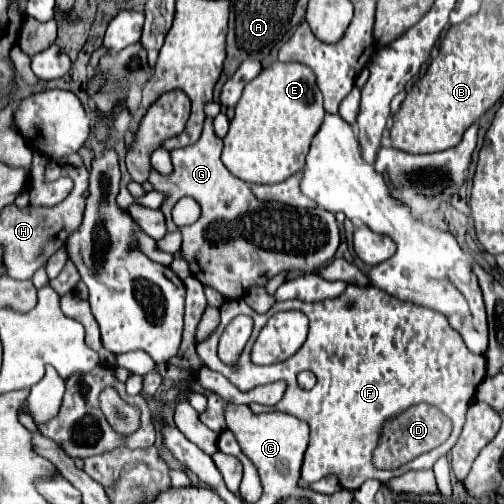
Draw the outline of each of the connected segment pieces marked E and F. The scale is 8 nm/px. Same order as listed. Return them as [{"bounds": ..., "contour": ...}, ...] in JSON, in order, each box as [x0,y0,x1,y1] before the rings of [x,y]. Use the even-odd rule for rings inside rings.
[{"bounds":[222,61,324,183],"contour":[[[276,61],[246,85],[236,105],[236,115],[230,121],[230,129],[224,137],[222,163],[230,169],[232,175],[244,179],[246,183],[280,183],[304,167],[312,137],[318,133],[324,115],[322,93],[316,85],[316,75],[312,69],[300,63]]]},{"bounds":[196,285,486,491],"contour":[[[348,285],[346,291],[336,299],[324,299],[324,301],[316,301],[316,303],[304,303],[304,301],[292,299],[292,301],[284,301],[284,303],[274,303],[272,309],[264,315],[250,309],[244,299],[224,301],[224,305],[220,307],[220,325],[216,327],[216,331],[208,339],[198,343],[196,351],[198,351],[200,359],[206,363],[206,367],[228,377],[230,383],[236,385],[240,391],[248,391],[252,387],[274,383],[274,381],[286,381],[284,397],[274,407],[250,405],[250,409],[254,413],[264,413],[266,409],[268,411],[284,411],[288,415],[294,415],[294,417],[306,421],[310,425],[310,445],[306,449],[306,457],[304,457],[304,465],[302,465],[302,481],[310,485],[322,477],[326,477],[328,473],[336,473],[340,479],[340,485],[344,489],[350,489],[350,491],[356,491],[366,479],[378,479],[380,483],[386,483],[388,479],[404,475],[406,471],[432,469],[434,463],[442,455],[448,455],[448,451],[454,447],[454,443],[462,431],[462,425],[464,425],[464,417],[468,411],[468,399],[472,399],[474,389],[486,377],[486,359],[482,355],[474,355],[472,351],[468,351],[462,337],[456,331],[452,331],[452,327],[448,325],[448,321],[442,313],[432,311],[432,309],[422,307],[422,305],[414,305],[410,301],[400,301],[398,297],[392,297],[392,295],[388,295],[376,287],[362,289],[356,285]],[[286,309],[300,309],[310,319],[310,335],[308,335],[306,343],[298,349],[296,355],[292,355],[290,359],[286,359],[282,363],[264,365],[264,367],[254,365],[250,361],[250,349],[252,349],[260,329],[262,329],[262,321],[268,321],[270,315],[274,315],[278,311],[286,311]],[[240,313],[246,313],[254,319],[254,331],[252,331],[252,337],[248,339],[238,363],[236,365],[224,365],[217,355],[220,335],[222,335],[224,327]],[[306,369],[316,373],[316,379],[318,379],[310,391],[302,391],[296,383],[296,375],[300,371],[306,371]],[[418,403],[434,405],[444,415],[448,415],[454,423],[452,435],[448,437],[446,443],[442,443],[434,451],[428,451],[428,453],[420,455],[418,459],[402,465],[398,471],[376,469],[372,465],[372,453],[380,443],[380,431],[382,431],[384,423],[390,417],[396,417],[398,411],[406,411],[408,407],[418,405]]]}]

